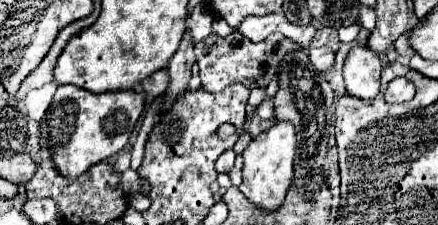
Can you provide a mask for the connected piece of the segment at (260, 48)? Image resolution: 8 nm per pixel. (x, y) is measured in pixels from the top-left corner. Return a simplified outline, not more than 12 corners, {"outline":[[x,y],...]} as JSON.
{"outline":[[210,33],[194,47],[202,89],[272,81],[296,43],[274,33],[260,43]]}

